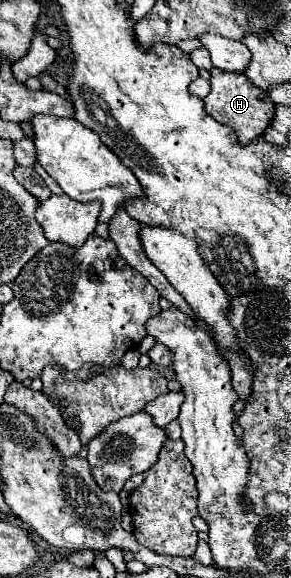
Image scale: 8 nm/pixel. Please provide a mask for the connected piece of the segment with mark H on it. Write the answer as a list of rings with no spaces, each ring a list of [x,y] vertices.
[[[213,67],[209,81],[211,81],[211,93],[203,99],[205,111],[211,117],[215,117],[219,123],[229,125],[237,133],[243,145],[251,143],[257,135],[261,135],[269,127],[275,103],[269,99],[269,95],[263,89],[257,89],[245,77],[245,73],[229,73],[229,71],[221,71]]]

